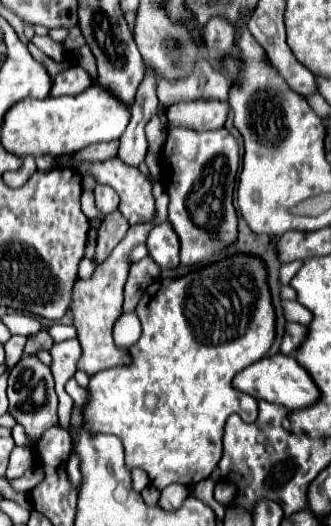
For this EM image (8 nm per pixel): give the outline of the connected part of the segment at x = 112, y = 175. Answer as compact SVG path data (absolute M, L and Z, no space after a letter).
M116 156L104 162L80 164L80 174L92 174L100 184L112 186L120 196L120 212L128 224L148 224L156 218L152 182L136 168L126 168Z

